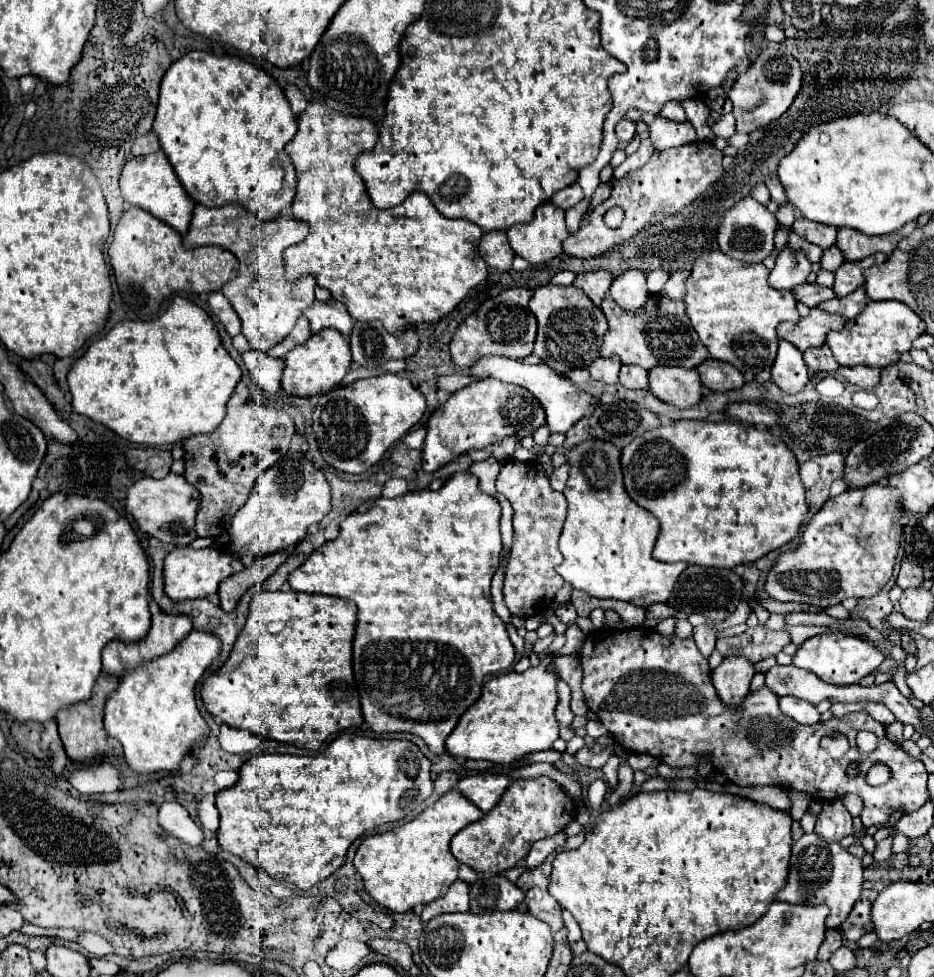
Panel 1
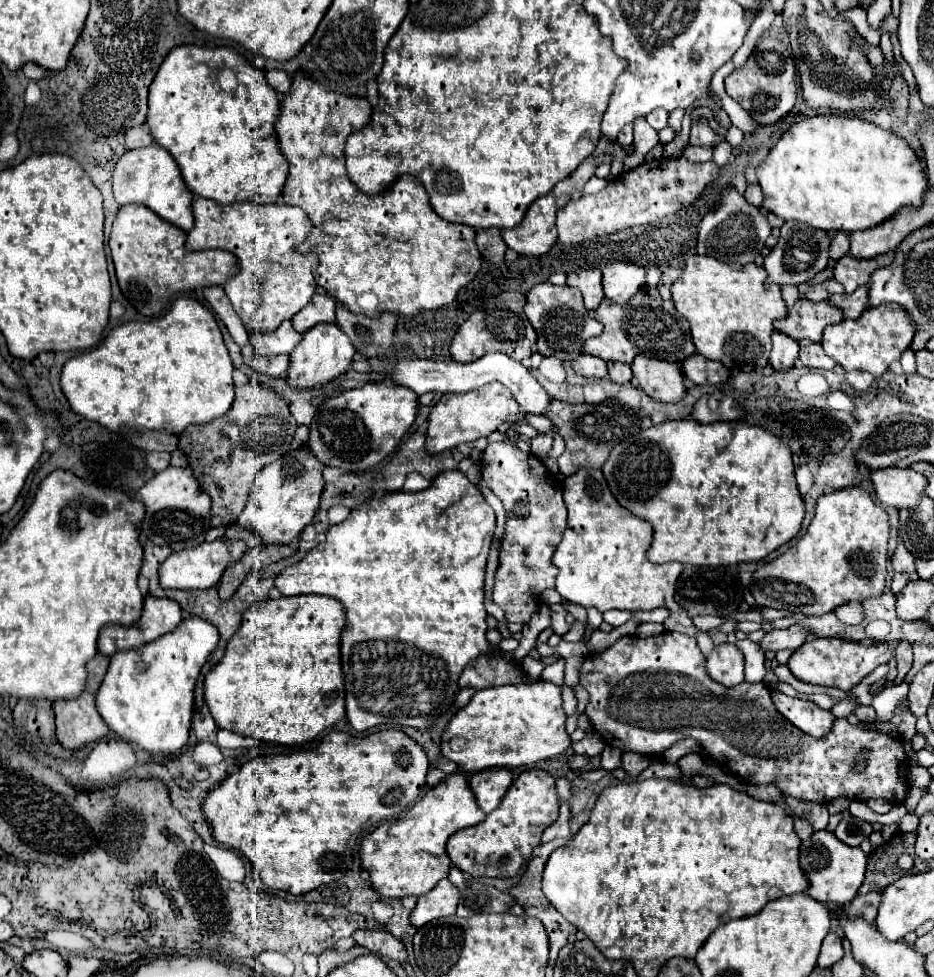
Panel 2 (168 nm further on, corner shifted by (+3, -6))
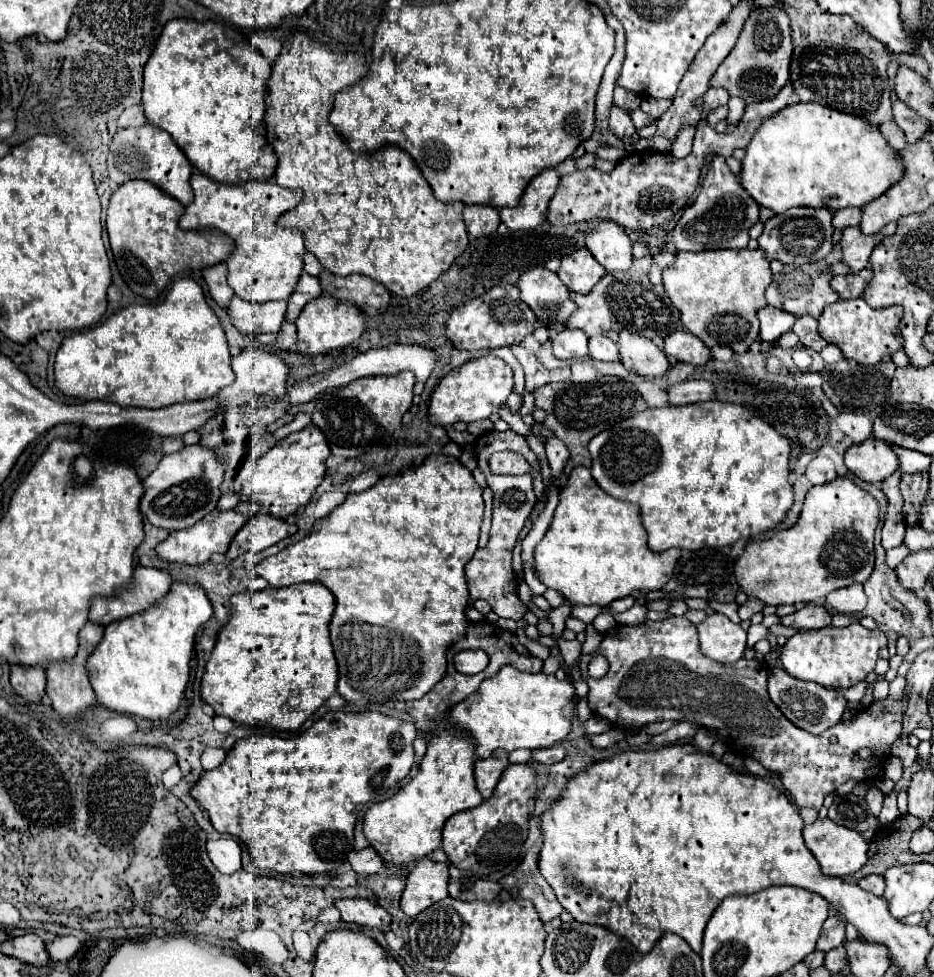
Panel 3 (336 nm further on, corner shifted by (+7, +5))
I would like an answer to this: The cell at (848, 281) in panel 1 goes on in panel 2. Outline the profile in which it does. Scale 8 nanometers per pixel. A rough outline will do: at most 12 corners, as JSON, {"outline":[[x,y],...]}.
{"outline":[[847,254],[835,264],[833,278],[847,294],[869,284],[875,260]]}

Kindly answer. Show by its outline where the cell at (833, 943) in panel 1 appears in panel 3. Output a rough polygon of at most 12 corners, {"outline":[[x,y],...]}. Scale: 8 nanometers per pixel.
{"outline":[[827,917],[817,941],[819,951],[845,945],[845,921]]}

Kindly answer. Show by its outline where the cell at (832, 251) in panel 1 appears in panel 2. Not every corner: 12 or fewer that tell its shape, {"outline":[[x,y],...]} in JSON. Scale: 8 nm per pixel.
{"outline":[[837,232],[831,240],[829,258],[841,260],[849,250],[849,236]]}

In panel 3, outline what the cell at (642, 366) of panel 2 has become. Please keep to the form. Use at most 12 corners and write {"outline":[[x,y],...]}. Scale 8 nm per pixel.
{"outline":[[621,329],[617,345],[625,369],[659,377],[671,367],[651,339]]}

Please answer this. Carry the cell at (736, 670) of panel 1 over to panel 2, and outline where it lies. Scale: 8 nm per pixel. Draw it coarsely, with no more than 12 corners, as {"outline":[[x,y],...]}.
{"outline":[[733,644],[715,646],[707,674],[725,688],[743,682],[745,658]]}

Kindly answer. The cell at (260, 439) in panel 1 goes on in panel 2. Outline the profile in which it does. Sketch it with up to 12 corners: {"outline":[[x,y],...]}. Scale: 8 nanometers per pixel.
{"outline":[[249,382],[179,436],[211,528],[227,528],[255,476],[287,452],[287,402]]}

